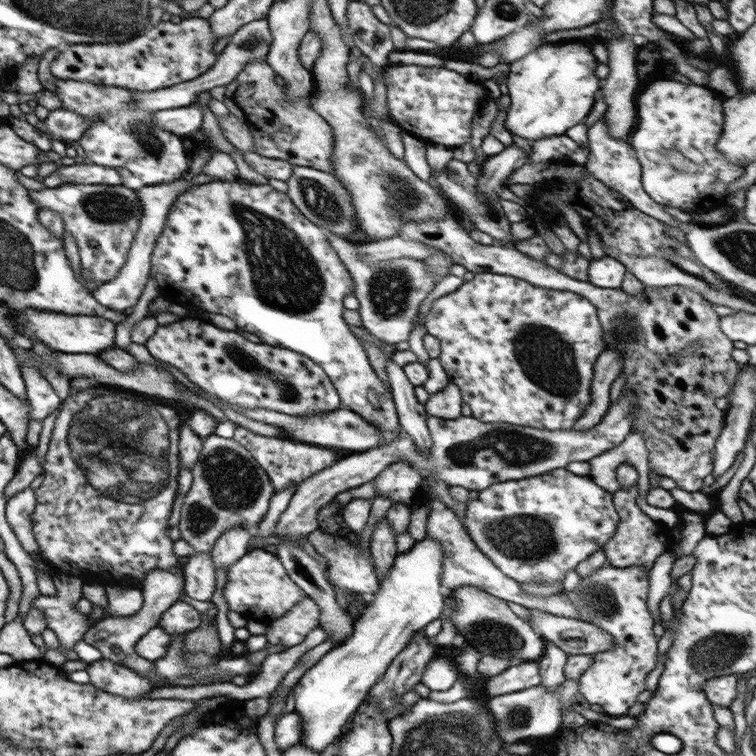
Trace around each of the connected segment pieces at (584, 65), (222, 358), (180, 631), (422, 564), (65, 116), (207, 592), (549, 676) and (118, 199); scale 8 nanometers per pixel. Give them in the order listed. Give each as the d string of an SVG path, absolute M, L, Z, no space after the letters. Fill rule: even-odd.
M571 40L558 43L545 43L520 60L509 63L509 73L505 78L509 90L510 104L507 108L505 128L516 140L524 138L528 142L561 136L578 123L587 121L595 102L595 96L601 90L603 80L595 75L598 60L592 54L592 45L588 41Z
M174 320L174 324L165 321L155 332L145 344L150 355L162 364L174 366L184 373L190 382L226 404L248 408L248 410L262 408L290 416L339 409L341 399L330 378L320 366L302 354L263 343L254 344L243 338L238 330L222 330L213 324L204 324L200 320L182 320L182 322Z
M176 601L162 616L158 626L170 635L184 635L200 627L201 612L187 602Z
M424 537L408 551L398 554L389 573L380 580L379 591L369 596L362 615L354 622L353 633L340 646L327 652L314 666L311 666L293 686L294 712L301 718L303 735L299 744L314 752L322 753L341 734L351 720L360 703L367 698L369 690L379 682L392 659L405 647L405 644L425 629L430 622L440 619L444 608L444 589L441 586L443 569L443 550L441 544L433 538Z
M60 108L49 112L45 119L46 130L43 132L55 136L56 140L66 144L67 141L77 141L86 133L91 124L88 117L74 111Z
M209 552L190 557L184 568L185 594L202 602L210 601L216 588L214 571L215 566Z
M545 641L545 654L538 661L541 684L549 690L555 690L565 681L563 668L569 654L558 648L553 642Z
M68 183L42 190L27 189L27 193L40 209L49 208L61 216L64 230L76 240L81 268L92 272L94 284L117 277L130 256L131 245L141 225L143 206L135 190L121 184Z

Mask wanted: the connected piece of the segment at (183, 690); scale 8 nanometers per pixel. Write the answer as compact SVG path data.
M318 626L314 627L306 638L297 645L287 647L285 649L272 649L265 660L261 663L258 674L251 677L250 681L244 686L236 686L230 680L218 681L208 685L192 685L183 687L180 685L167 685L164 687L155 688L151 692L147 692L148 699L178 699L178 700L201 700L203 698L213 697L216 695L224 695L230 699L238 701L248 701L256 698L269 698L271 694L281 683L281 680L292 670L300 660L301 656L308 652L311 648L322 644L327 640L325 630Z

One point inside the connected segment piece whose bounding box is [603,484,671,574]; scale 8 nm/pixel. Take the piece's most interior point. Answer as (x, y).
(638, 541)

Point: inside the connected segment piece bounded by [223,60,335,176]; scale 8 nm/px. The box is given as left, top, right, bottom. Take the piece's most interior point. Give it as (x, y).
(286, 128)

